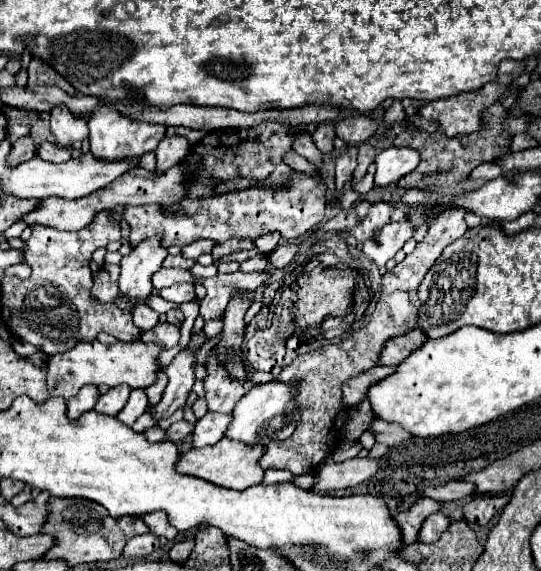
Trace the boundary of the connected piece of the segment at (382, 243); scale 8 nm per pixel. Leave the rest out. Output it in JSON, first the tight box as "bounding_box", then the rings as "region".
{"bounding_box":[362,221,414,267],"region":[[[410,221],[386,223],[374,235],[374,239],[368,239],[368,243],[364,243],[362,251],[378,267],[384,267],[386,261],[392,259],[396,255],[396,251],[402,249],[404,241],[408,241],[412,237],[412,229],[414,229],[414,225]]]}

